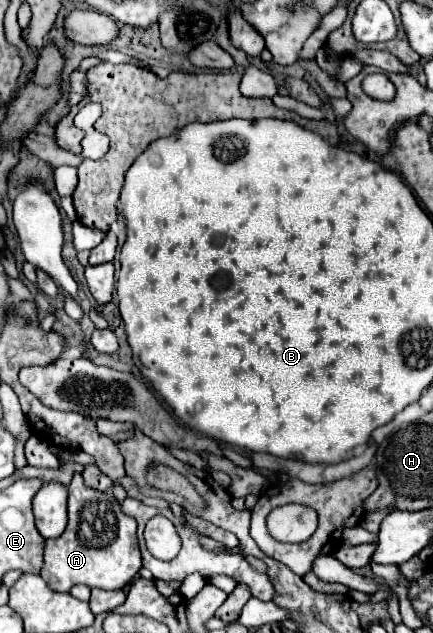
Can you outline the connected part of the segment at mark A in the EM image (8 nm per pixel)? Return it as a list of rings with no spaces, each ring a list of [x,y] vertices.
[[[81,473],[73,475],[73,481],[69,483],[69,525],[65,533],[57,539],[49,539],[45,543],[45,565],[41,569],[41,577],[47,581],[47,585],[53,591],[67,593],[73,585],[87,585],[87,587],[97,587],[97,589],[123,589],[127,587],[137,571],[141,569],[141,551],[137,545],[137,525],[133,517],[123,515],[121,505],[109,495],[109,493],[99,493],[95,489],[89,489],[83,485]]]

